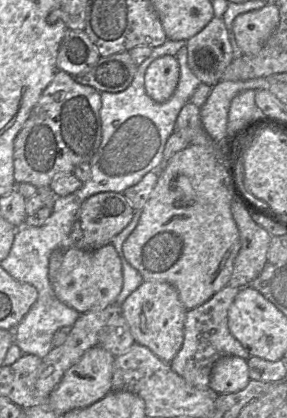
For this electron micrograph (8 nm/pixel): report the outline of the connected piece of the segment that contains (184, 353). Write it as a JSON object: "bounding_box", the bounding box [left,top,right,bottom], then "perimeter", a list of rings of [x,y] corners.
{"bounding_box":[171,285,249,389],"perimeter":[[[227,285],[204,304],[187,310],[184,324],[184,340],[181,349],[171,361],[171,368],[187,383],[198,389],[209,389],[214,364],[221,358],[238,356],[245,360],[249,353],[231,334],[228,327],[228,311],[240,288]]]}

